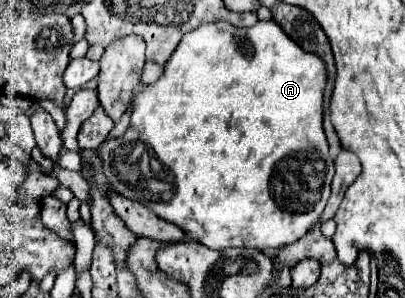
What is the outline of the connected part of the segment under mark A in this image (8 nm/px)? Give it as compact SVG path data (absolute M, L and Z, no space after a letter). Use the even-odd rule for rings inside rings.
M259 21L253 27L239 29L229 23L207 23L197 27L195 31L185 33L173 55L163 67L161 77L147 85L141 93L133 97L133 111L131 111L131 125L129 129L115 139L101 143L95 151L103 161L103 175L107 177L107 185L111 191L139 201L147 209L151 209L161 219L175 223L183 231L187 231L195 241L211 247L211 249L227 249L227 247L245 247L245 249L279 249L283 245L291 245L301 239L307 229L317 221L323 213L325 203L331 193L331 181L335 175L333 159L329 157L329 147L323 131L323 87L325 87L325 65L317 55L309 55L301 51L273 21ZM191 223L197 223L203 233L193 233Z

